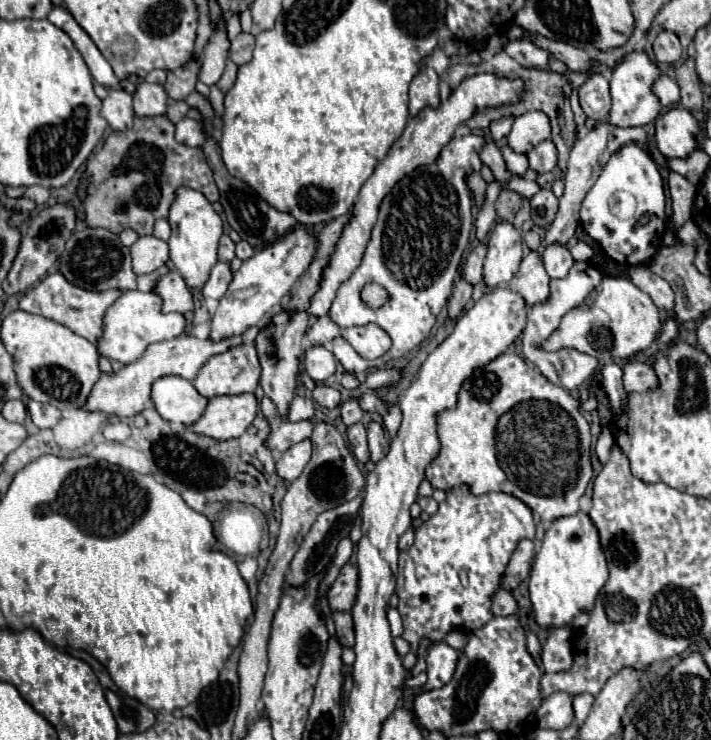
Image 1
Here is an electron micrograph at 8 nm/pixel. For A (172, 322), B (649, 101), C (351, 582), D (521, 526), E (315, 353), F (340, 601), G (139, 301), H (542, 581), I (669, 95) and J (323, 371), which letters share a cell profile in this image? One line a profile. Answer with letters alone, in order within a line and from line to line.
A G
B
C F
D
E J
H
I

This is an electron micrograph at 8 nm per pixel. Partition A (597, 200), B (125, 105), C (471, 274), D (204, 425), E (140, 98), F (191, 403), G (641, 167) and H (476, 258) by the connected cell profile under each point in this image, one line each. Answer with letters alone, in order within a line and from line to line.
A G
B
C H
D
E
F

